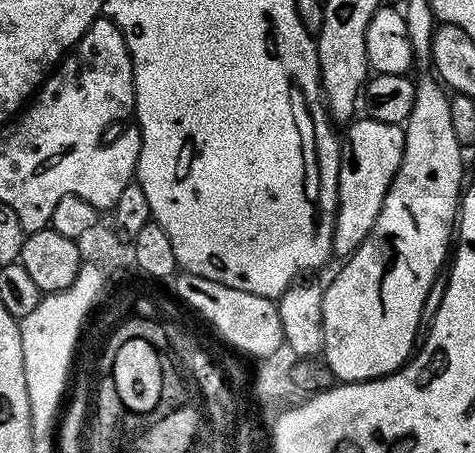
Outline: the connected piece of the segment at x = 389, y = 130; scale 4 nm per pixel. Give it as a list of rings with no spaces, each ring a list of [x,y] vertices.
[[[363,117],[363,119],[357,118],[346,130],[346,135],[343,134],[341,140],[341,149],[338,153],[338,158],[340,161],[338,163],[338,195],[336,194],[336,214],[334,216],[334,238],[335,240],[340,241],[343,256],[349,257],[354,250],[358,248],[360,244],[368,237],[368,233],[372,233],[372,225],[376,225],[376,217],[380,213],[380,205],[384,205],[384,197],[388,193],[388,189],[392,185],[394,180],[394,174],[400,169],[400,161],[403,159],[403,147],[405,137],[405,130],[401,124],[390,124],[388,122],[378,121],[376,119],[371,119],[369,117]]]

